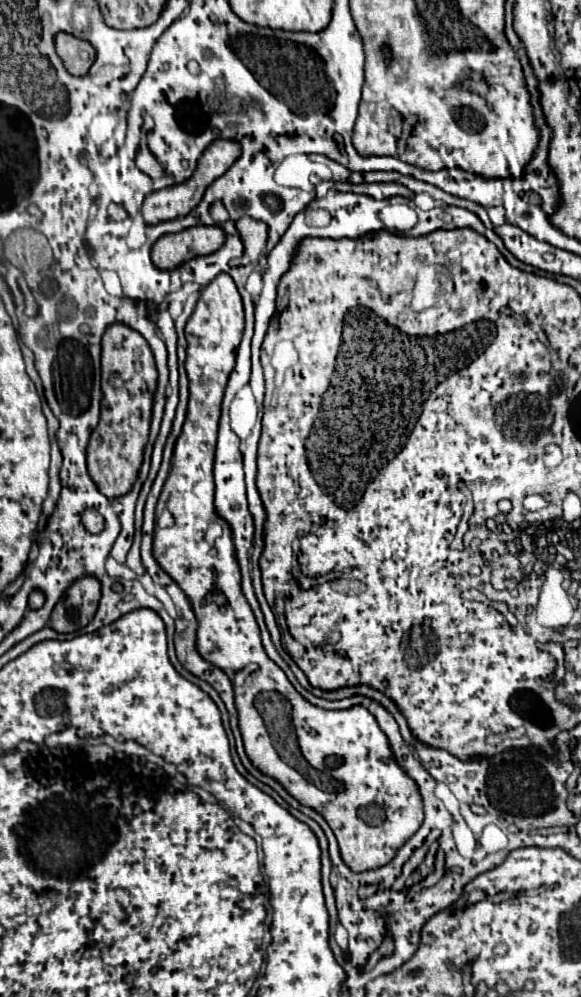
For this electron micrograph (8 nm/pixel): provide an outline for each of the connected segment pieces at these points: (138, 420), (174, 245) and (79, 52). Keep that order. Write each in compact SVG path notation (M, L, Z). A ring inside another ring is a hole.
M121 323L111 325L103 335L101 367L101 419L89 439L87 467L99 491L113 499L129 493L139 475L143 451L149 439L153 395L157 389L157 367L147 341L137 331ZM111 373L117 373L123 379L123 387L117 389L109 383Z
M199 225L175 235L159 237L153 245L151 259L161 271L173 271L185 261L215 253L223 245L223 241L225 235L219 227Z
M59 33L55 37L55 47L71 75L85 77L89 73L91 63L95 61L95 47L91 47L91 43L67 33Z

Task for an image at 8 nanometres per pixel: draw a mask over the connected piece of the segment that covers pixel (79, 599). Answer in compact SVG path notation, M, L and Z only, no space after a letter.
M83 577L69 587L69 593L53 609L49 627L57 633L73 633L89 625L99 605L99 581Z

